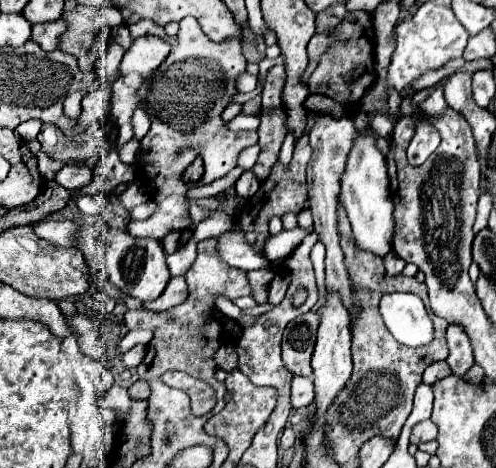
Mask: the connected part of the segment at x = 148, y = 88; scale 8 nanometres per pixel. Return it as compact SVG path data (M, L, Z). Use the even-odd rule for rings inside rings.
M180 23L178 45L170 51L170 55L166 57L164 65L160 65L160 69L152 77L148 77L144 81L144 85L140 87L140 91L138 91L138 99L140 99L144 111L152 119L150 131L140 141L142 143L140 161L142 163L160 165L158 167L160 171L156 175L152 175L148 171L148 173L142 173L140 179L144 179L146 185L150 185L150 193L154 193L154 199L158 201L158 209L146 221L132 221L130 219L128 225L126 225L128 235L132 235L132 237L154 237L154 239L162 239L170 231L188 229L190 227L190 219L184 217L184 201L186 201L184 193L190 187L204 185L204 183L212 183L212 181L224 177L228 171L232 171L236 167L236 161L238 161L240 151L258 143L258 133L256 131L230 131L230 129L224 127L224 121L220 119L222 109L230 103L232 95L236 93L234 79L244 69L246 69L246 59L242 55L242 41L238 37L232 37L232 41L214 43L212 39L208 39L202 33L202 29L200 29L198 23L192 23L192 25L190 23ZM196 155L200 155L204 159L204 175L202 175L200 181L190 183L190 181L184 181L184 171L186 171L188 165L192 165L192 161L194 161Z

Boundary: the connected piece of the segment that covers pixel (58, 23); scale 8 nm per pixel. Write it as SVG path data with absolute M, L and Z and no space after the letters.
M60 17L52 23L36 23L32 25L32 41L36 41L46 51L54 51L58 49L60 33L64 33L66 25L68 25L66 17Z

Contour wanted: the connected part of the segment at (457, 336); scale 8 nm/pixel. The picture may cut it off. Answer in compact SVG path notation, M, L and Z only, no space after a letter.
M450 323L448 329L446 329L446 341L448 341L448 349L450 349L450 355L448 355L446 363L450 365L454 375L464 377L466 371L476 363L474 353L472 353L470 337L464 333L462 325Z

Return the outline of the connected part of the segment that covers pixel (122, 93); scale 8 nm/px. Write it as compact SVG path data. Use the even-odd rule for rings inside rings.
M122 77L112 85L112 119L118 125L118 145L132 139L132 113L136 109L136 91L122 83Z

